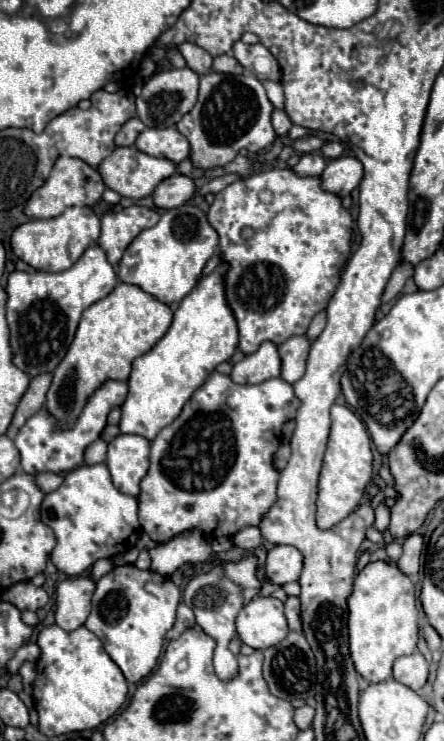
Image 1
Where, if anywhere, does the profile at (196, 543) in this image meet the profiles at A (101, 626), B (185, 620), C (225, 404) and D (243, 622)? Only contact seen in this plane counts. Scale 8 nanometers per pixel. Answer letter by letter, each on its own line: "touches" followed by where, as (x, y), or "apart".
A: touches (159, 574)
B: apart
C: touches (183, 532)
D: apart

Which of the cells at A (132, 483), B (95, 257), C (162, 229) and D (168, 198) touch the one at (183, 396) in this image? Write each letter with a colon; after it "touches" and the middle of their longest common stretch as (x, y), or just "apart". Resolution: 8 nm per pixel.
A: touches (136, 434)
B: apart
C: touches (191, 290)
D: apart

